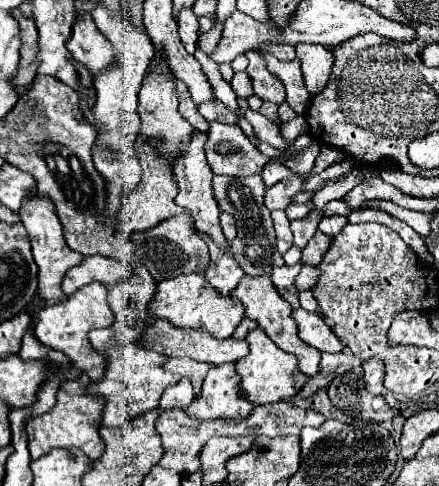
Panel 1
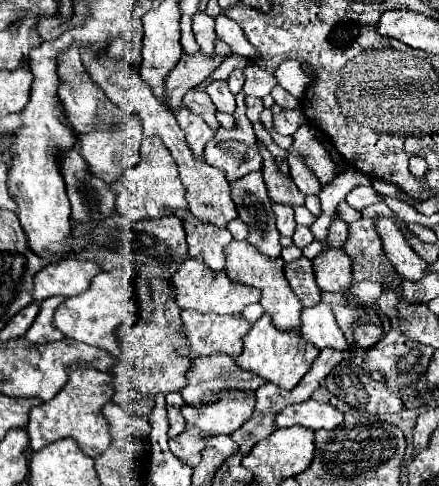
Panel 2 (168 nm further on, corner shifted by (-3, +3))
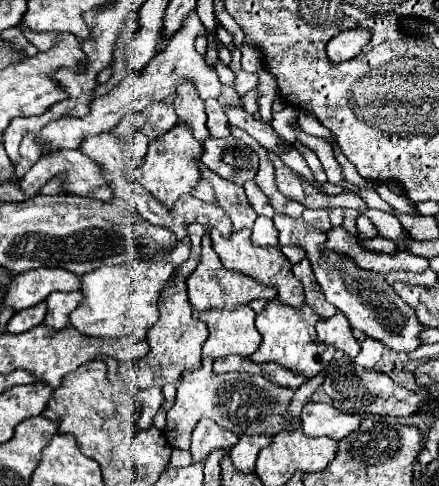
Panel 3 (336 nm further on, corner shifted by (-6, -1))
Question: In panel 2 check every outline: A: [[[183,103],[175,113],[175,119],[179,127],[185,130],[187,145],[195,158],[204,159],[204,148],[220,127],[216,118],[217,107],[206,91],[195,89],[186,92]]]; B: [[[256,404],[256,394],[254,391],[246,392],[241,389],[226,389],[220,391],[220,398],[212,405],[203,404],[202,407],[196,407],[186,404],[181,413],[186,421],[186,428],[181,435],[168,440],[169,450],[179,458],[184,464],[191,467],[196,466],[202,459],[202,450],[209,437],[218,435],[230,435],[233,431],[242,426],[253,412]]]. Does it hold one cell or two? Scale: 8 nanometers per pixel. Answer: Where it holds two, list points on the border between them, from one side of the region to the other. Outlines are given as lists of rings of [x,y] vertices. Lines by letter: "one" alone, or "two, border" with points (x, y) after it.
A: two, border (184, 105), (196, 113), (214, 131)
B: two, border (186, 423), (188, 422), (205, 439)

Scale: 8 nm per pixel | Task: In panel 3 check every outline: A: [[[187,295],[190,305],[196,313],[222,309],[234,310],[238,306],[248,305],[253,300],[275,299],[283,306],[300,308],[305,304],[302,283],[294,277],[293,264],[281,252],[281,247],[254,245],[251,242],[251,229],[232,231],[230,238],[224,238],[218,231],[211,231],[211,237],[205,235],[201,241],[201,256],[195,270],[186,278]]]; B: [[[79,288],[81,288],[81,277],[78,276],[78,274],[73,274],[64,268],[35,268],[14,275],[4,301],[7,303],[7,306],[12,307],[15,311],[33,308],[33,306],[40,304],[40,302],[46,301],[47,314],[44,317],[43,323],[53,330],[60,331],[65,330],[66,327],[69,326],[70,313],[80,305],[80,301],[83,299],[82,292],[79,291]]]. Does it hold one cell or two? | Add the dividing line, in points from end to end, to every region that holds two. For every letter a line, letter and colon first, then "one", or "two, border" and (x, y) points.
A: two, border (210, 238), (213, 251), (226, 268), (270, 285), (275, 290), (275, 298)
B: two, border (78, 291), (54, 291), (46, 300)

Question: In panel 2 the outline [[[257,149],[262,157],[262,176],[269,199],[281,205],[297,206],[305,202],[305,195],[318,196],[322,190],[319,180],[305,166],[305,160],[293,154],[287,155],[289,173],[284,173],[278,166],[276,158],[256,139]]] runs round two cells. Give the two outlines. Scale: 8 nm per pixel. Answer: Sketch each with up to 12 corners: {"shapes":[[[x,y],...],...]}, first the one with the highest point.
{"shapes":[[[256,139],[269,199],[281,205],[305,202],[296,182]],[[293,154],[286,160],[289,176],[306,196],[318,196],[321,184],[305,166],[305,160]]]}

